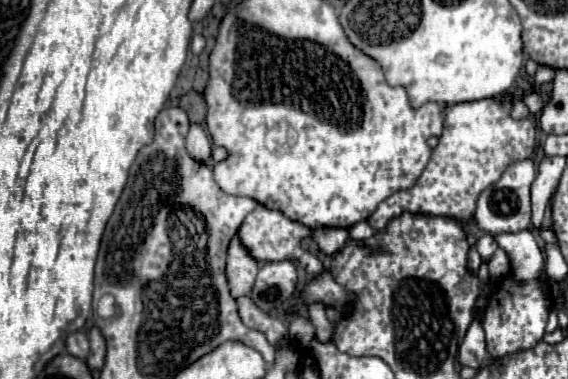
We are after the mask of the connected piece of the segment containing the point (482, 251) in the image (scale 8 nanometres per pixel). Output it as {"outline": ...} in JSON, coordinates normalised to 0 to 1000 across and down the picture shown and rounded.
{"outline":[[[854,617],[838,639],[836,652],[849,686],[861,689],[877,654],[877,644],[873,641],[870,623]]]}

